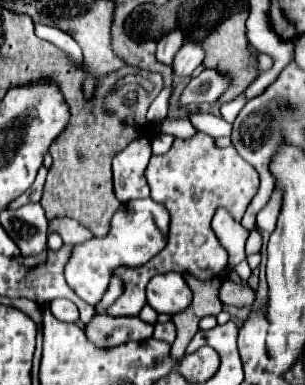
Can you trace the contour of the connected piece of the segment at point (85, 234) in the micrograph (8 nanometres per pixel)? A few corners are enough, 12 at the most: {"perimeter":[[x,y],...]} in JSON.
{"perimeter":[[68,217],[48,221],[47,235],[66,245],[88,241],[92,233]]}

